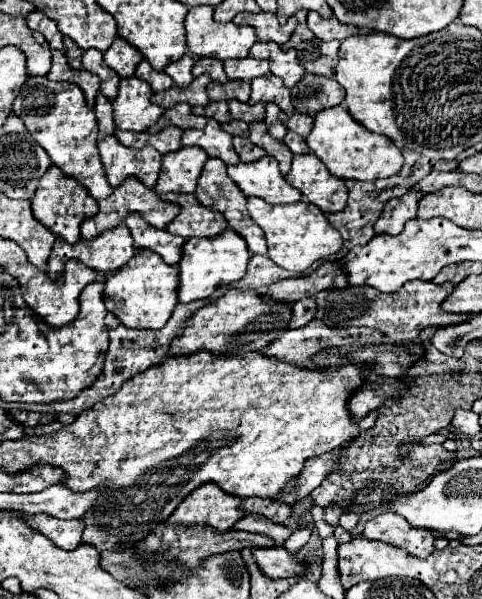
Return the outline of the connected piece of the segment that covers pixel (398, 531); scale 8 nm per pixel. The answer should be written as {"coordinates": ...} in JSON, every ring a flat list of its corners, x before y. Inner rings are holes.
{"coordinates":[[379,514,363,528,363,538,381,540,399,548,405,548,415,558,427,558,435,550,433,532,425,528,413,528,399,514]]}

